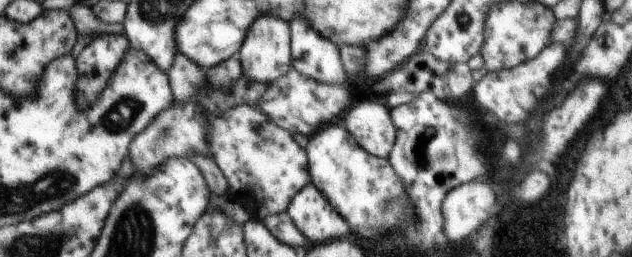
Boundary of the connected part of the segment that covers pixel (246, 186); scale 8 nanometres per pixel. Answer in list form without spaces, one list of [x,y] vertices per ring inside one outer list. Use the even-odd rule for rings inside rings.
[[[240,105],[224,115],[212,117],[208,121],[206,141],[214,163],[228,182],[227,195],[239,202],[250,218],[263,220],[268,215],[286,212],[296,193],[311,182],[306,150],[289,131],[270,121],[257,105]]]

